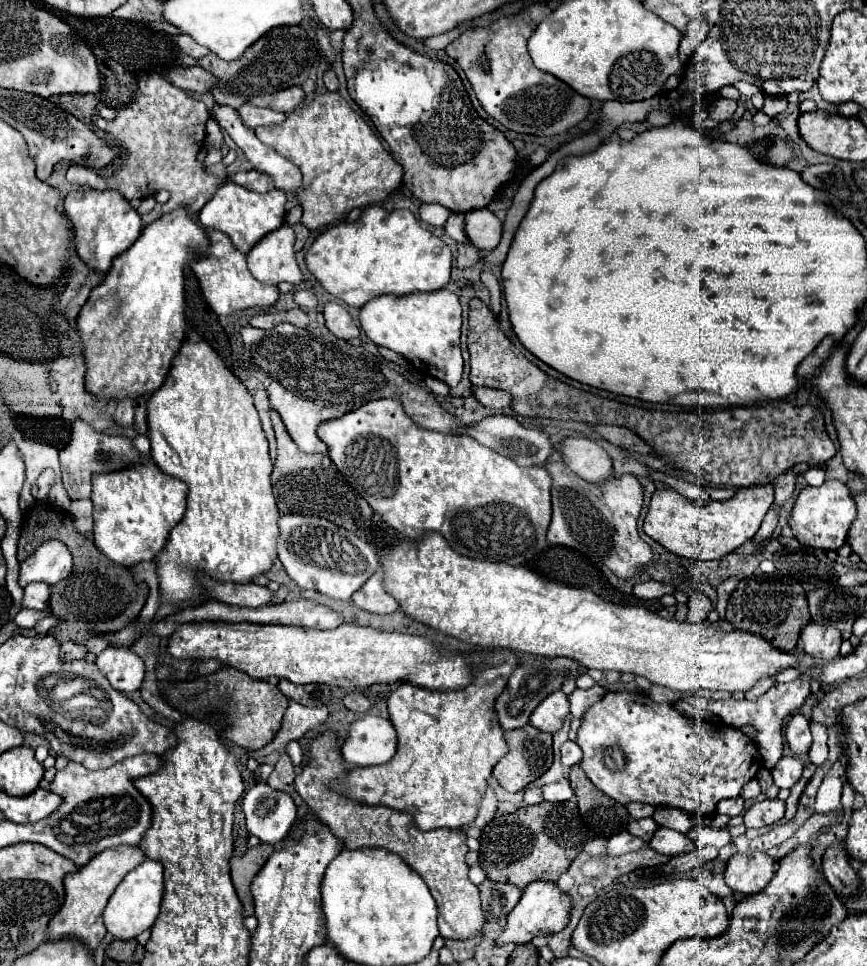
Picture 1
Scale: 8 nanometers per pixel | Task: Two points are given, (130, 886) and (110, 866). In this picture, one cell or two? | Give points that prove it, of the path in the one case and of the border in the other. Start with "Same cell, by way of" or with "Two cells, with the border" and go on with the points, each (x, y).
Two cells, with the border (103, 915), (108, 905), (108, 900), (114, 894), (118, 884), (124, 879), (124, 876), (130, 870), (136, 868), (136, 866), (142, 864), (147, 858)

